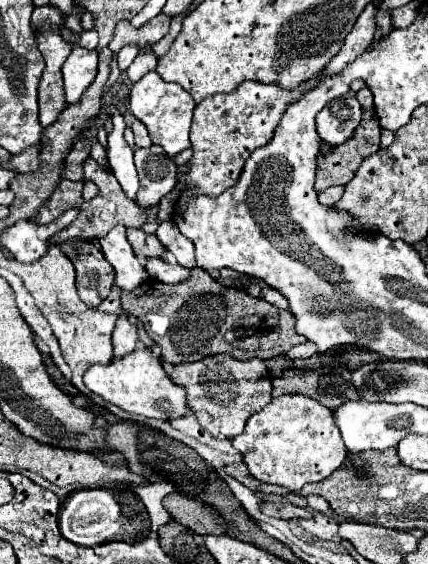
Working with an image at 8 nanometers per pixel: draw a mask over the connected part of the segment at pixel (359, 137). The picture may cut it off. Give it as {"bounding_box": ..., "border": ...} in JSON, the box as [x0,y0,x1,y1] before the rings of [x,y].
{"bounding_box":[317,110,379,192],"border":[[[363,110],[355,136],[349,142],[335,146],[331,154],[317,158],[317,192],[335,184],[347,184],[355,176],[361,162],[379,150],[379,128],[371,125],[379,125],[375,112]]]}

